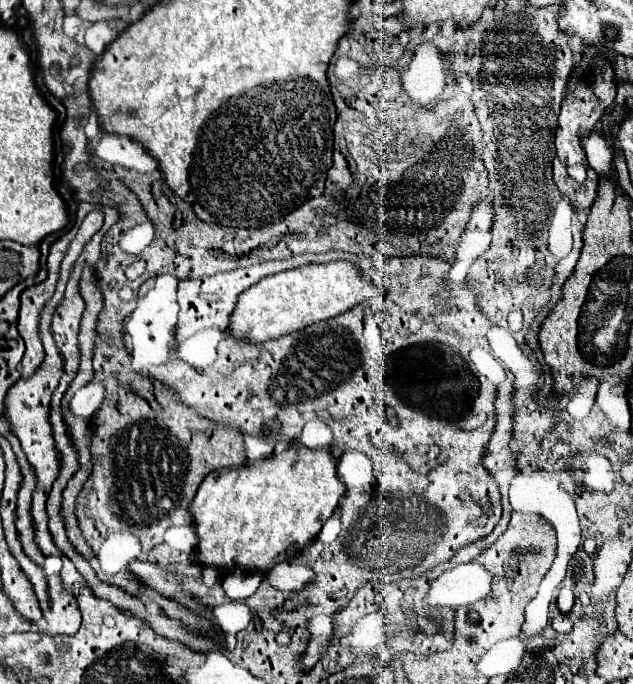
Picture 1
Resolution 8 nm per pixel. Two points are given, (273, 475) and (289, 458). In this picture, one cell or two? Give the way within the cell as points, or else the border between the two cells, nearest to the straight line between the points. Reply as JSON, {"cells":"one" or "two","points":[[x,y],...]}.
{"cells":"one","points":[[282,467]]}

